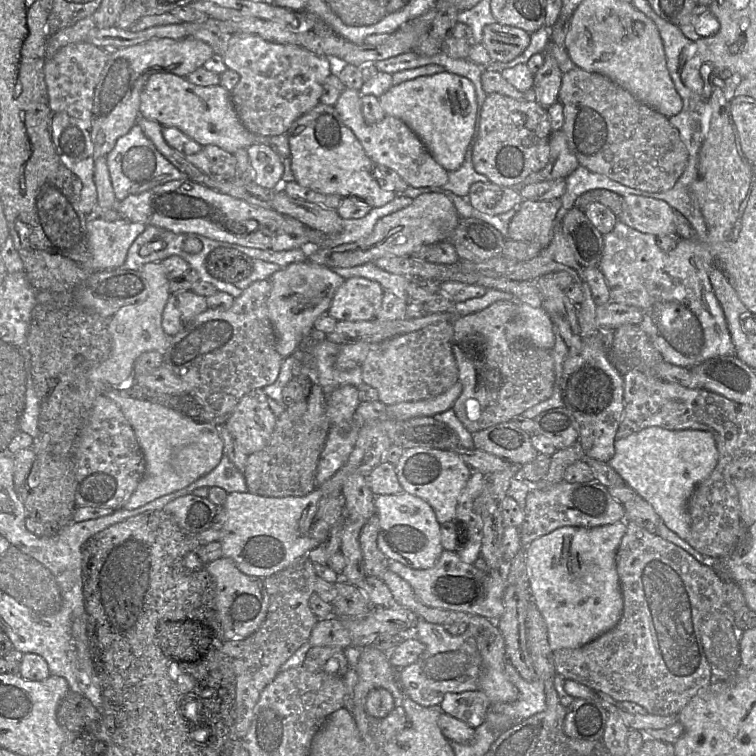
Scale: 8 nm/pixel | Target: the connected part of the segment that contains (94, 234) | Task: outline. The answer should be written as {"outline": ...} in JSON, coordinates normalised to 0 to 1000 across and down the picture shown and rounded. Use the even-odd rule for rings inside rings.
{"outline":[[[116,287],[114,302],[122,356],[135,358],[157,354],[167,344],[171,327],[193,300],[184,294],[146,294],[132,287]]]}

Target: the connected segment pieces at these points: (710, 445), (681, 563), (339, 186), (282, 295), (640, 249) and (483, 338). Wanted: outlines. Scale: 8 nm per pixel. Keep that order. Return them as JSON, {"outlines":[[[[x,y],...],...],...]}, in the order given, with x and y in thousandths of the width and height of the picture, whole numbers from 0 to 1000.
{"outlines":[[[[861,563],[819,579],[812,586],[813,601],[803,611],[843,653],[854,661],[888,702],[907,713],[913,702],[913,681],[909,667],[919,646],[944,622],[950,611],[950,597],[943,575],[931,569],[884,569]]],[[[828,689],[829,701],[824,709],[815,733],[816,758],[820,767],[821,782],[824,788],[824,812],[817,825],[790,843],[784,848],[765,857],[745,857],[731,861],[731,873],[735,889],[747,898],[755,898],[779,910],[794,914],[807,922],[815,929],[835,927],[852,935],[858,944],[864,946],[888,946],[896,944],[899,939],[931,909],[935,909],[942,901],[942,884],[935,873],[931,862],[929,843],[926,839],[927,819],[944,807],[954,807],[955,810],[964,810],[967,819],[970,813],[964,806],[960,791],[958,771],[952,762],[943,754],[940,747],[922,742],[915,734],[907,730],[901,724],[874,712],[868,705],[861,705],[844,693]]],[[[421,136],[388,161],[380,179],[389,239],[398,246],[426,257],[463,262],[493,275],[508,272],[525,259],[499,243],[492,230],[493,213],[483,204],[467,175],[455,165],[442,140]]],[[[410,347],[386,348],[358,365],[353,407],[365,444],[365,463],[374,474],[397,463],[402,448],[411,448],[417,423],[434,413],[443,386],[455,372],[437,354]]],[[[817,290],[812,303],[799,311],[799,332],[792,349],[807,382],[807,398],[845,407],[851,415],[845,431],[877,476],[911,489],[940,474],[972,468],[956,409],[938,369],[946,341],[937,320],[933,320],[929,299],[927,304],[921,298],[915,300],[921,306],[921,316],[898,315],[892,329],[878,333],[870,327],[868,312],[835,302]]],[[[661,397],[598,425],[598,466],[604,480],[606,504],[612,511],[598,541],[622,573],[675,557],[730,522],[730,463],[683,456],[671,448],[669,430],[681,419],[684,409],[684,398]]]]}

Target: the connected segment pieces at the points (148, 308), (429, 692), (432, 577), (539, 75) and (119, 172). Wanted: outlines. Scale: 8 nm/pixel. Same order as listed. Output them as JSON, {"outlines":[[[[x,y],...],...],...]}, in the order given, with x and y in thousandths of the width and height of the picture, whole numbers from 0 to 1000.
{"outlines":[[[[213,347],[193,348],[184,358],[196,373],[196,390],[187,401],[163,406],[142,423],[148,460],[142,475],[119,489],[119,503],[132,503],[153,512],[176,497],[177,479],[188,467],[208,464],[217,468],[224,456],[225,446],[214,434],[214,415],[226,390],[225,370]]],[[[553,817],[541,841],[553,845],[562,860],[553,872],[525,886],[525,899],[534,915],[552,931],[579,935],[590,917],[611,917],[632,913],[636,888],[636,868],[624,836],[618,833],[601,841],[586,827],[571,825]]],[[[587,726],[575,747],[567,753],[546,753],[515,739],[513,753],[534,766],[544,775],[553,792],[566,803],[630,812],[649,821],[659,820],[665,811],[668,767],[664,766],[660,754],[634,754],[624,746],[614,745],[604,730]]],[[[725,67],[718,70],[720,82],[706,98],[705,114],[700,128],[724,144],[738,134],[743,95]]],[[[179,164],[168,177],[156,183],[151,196],[139,208],[151,257],[156,266],[169,258],[192,254],[224,239],[246,235],[208,198],[183,164]]]]}

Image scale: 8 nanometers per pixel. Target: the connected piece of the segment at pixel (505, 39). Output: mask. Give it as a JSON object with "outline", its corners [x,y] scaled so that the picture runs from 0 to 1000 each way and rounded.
{"outline":[[[652,30],[639,37],[636,58],[652,82],[669,83],[698,62],[701,48],[688,37]]]}

